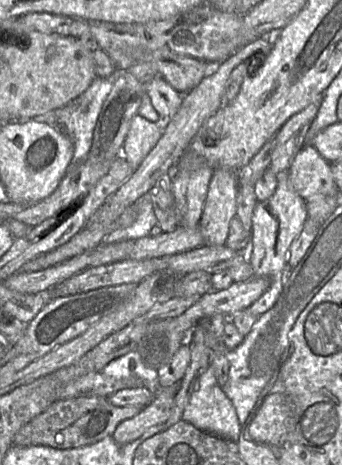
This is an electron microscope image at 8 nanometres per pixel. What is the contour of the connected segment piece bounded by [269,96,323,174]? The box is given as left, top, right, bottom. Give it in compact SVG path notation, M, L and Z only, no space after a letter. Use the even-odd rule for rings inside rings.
M322 97L291 116L275 135L269 168L274 174L288 170L297 152L305 145L306 134L319 110Z

